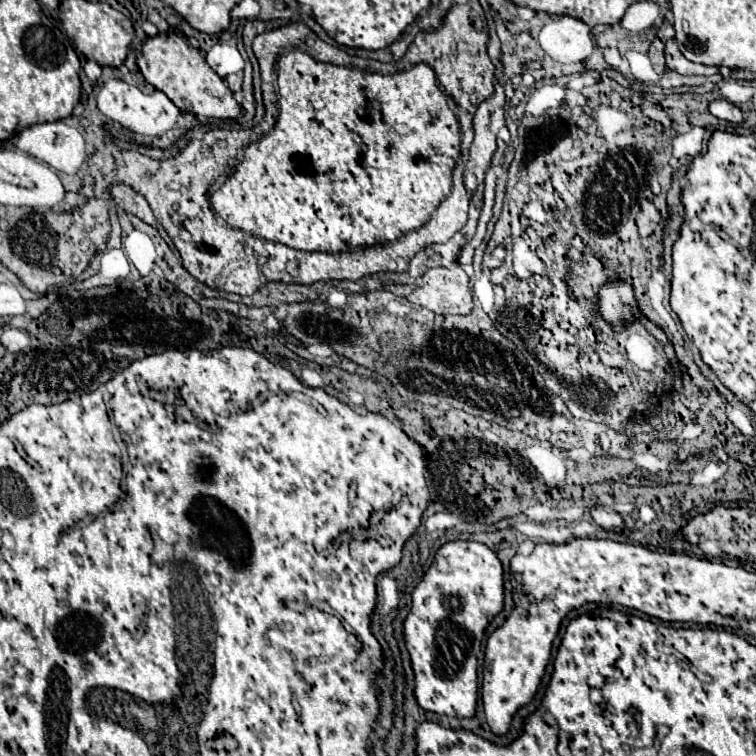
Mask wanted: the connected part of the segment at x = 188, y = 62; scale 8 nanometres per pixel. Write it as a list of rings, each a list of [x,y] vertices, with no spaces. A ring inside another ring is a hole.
[[[178,32],[158,34],[148,38],[142,46],[142,54],[137,57],[138,68],[144,80],[154,88],[162,90],[182,112],[206,118],[240,118],[244,108],[236,102],[228,84],[208,66],[198,48],[194,48],[186,36]]]

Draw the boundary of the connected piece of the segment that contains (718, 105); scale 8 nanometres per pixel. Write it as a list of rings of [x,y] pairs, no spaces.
[[[714,100],[714,102],[710,104],[710,112],[712,112],[714,116],[718,116],[718,118],[722,118],[722,120],[728,120],[728,122],[734,122],[734,124],[742,124],[742,122],[744,122],[742,110],[740,110],[736,104],[728,102],[728,100]]]

